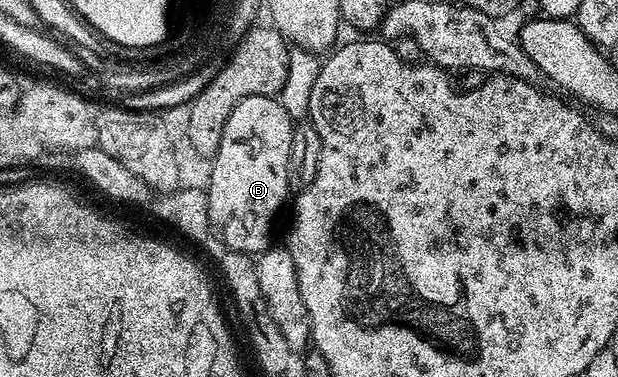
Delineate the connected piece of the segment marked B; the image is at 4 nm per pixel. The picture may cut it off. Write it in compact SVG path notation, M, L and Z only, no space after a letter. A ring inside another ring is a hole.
M246 97L233 107L221 135L221 143L210 162L211 182L205 185L208 195L210 228L227 244L232 253L258 255L272 248L275 220L283 209L289 194L289 147L293 139L293 120L275 97Z

